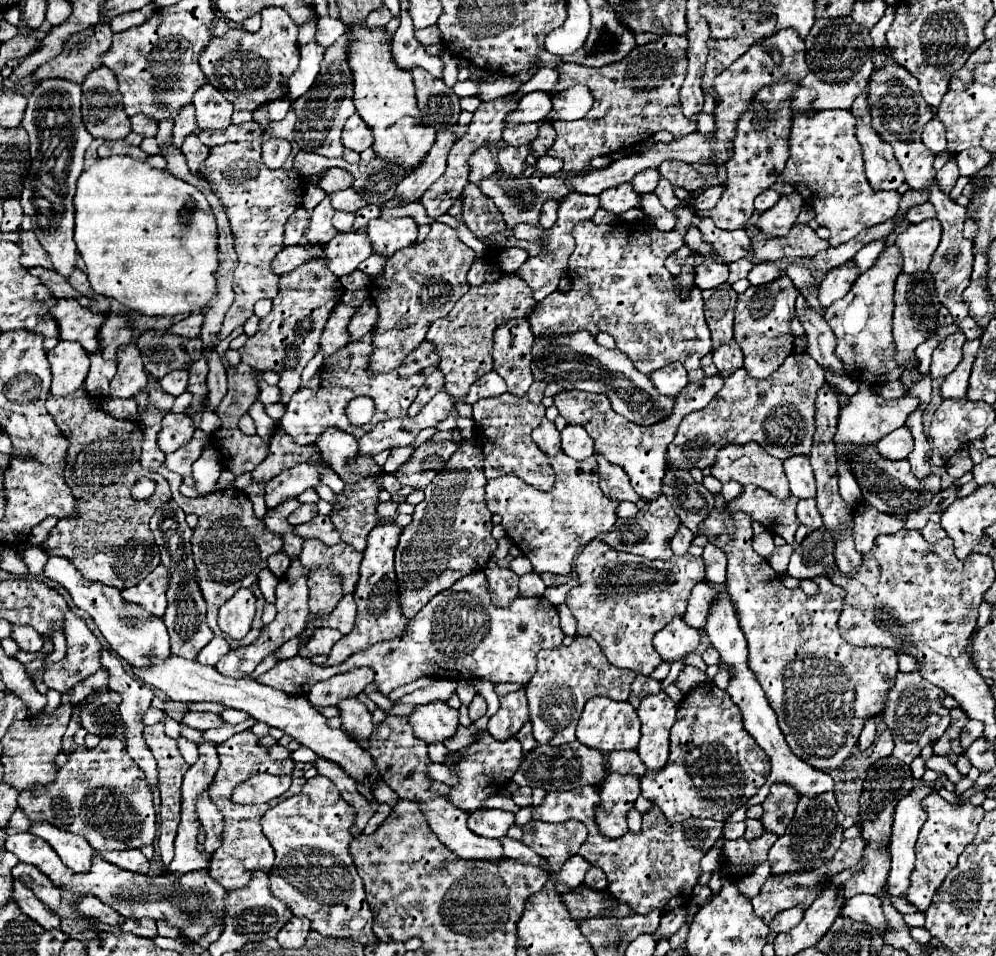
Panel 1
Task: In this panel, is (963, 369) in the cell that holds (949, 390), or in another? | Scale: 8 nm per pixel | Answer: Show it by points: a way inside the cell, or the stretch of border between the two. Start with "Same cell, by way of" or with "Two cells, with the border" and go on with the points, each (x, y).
Same cell, by way of (954, 379)

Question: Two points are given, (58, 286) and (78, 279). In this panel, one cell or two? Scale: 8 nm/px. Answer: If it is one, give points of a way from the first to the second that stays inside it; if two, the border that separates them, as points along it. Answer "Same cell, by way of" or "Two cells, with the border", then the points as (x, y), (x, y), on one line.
Two cells, with the border (69, 280), (70, 285), (72, 285), (72, 287), (81, 296), (92, 298), (94, 300)

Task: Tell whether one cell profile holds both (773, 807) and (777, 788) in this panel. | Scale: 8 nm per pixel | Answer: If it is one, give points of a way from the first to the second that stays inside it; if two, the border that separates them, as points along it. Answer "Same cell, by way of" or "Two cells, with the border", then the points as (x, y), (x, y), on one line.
Same cell, by way of (772, 799)

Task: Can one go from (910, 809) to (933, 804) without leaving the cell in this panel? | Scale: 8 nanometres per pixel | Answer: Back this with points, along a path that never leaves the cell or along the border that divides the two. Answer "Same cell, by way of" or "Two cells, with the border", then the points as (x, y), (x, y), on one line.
Two cells, with the border (915, 864), (915, 844), (922, 830), (922, 825), (925, 823), (925, 818), (927, 818), (921, 802), (924, 797), (927, 797), (927, 794), (937, 792)

